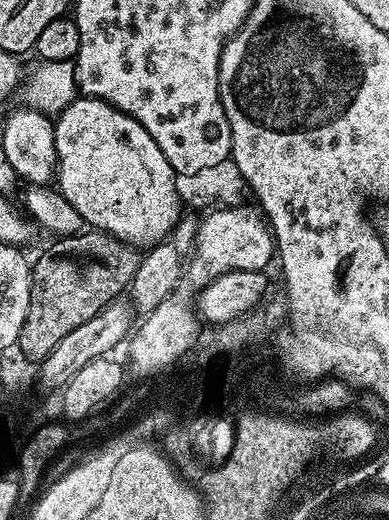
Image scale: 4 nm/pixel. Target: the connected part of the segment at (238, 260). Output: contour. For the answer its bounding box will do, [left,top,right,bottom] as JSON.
[185,205,276,289]

